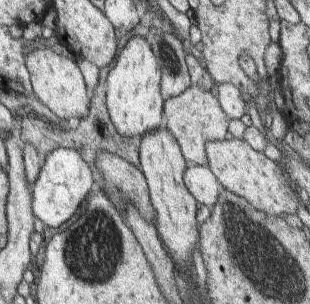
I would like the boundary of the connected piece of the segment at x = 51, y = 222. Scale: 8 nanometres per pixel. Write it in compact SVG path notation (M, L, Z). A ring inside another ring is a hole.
M59 148L54 149L46 156L46 164L41 168L32 189L31 207L33 215L38 217L44 226L58 229L78 212L78 207L84 205L88 195L91 193L92 171L88 163L82 159L82 155L76 149Z

